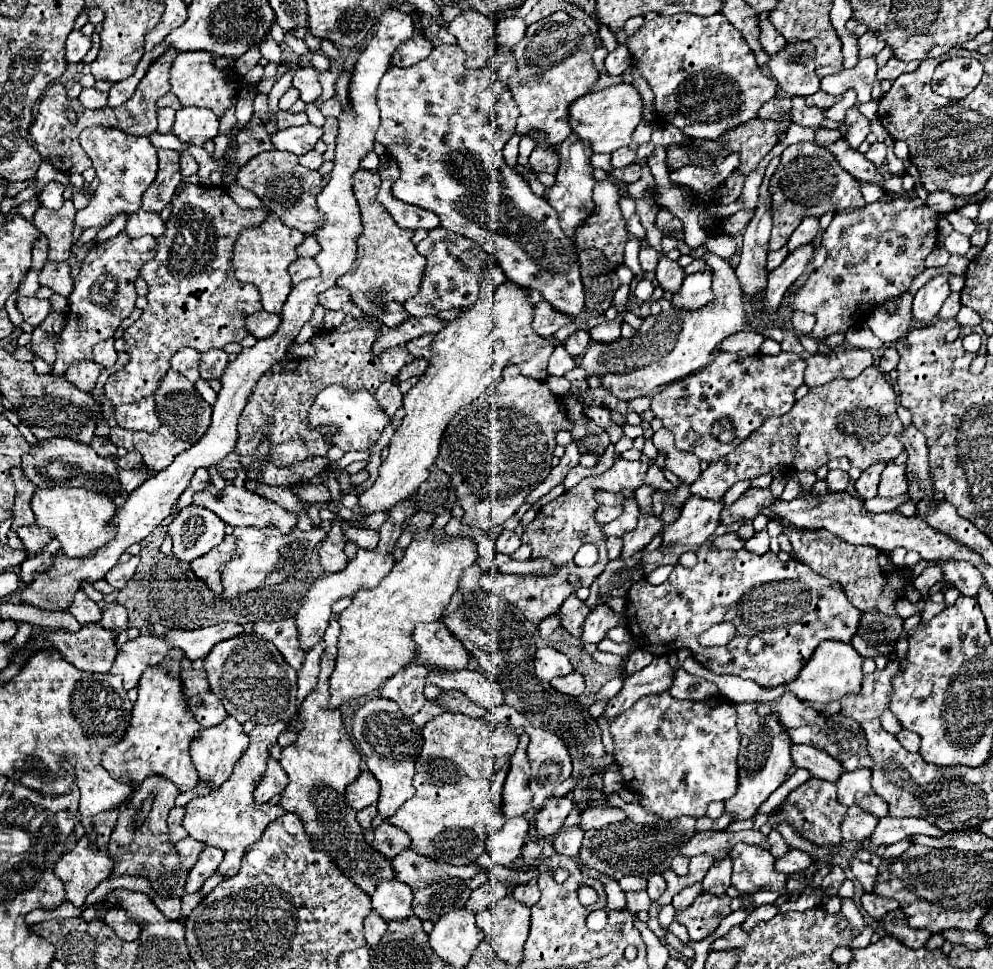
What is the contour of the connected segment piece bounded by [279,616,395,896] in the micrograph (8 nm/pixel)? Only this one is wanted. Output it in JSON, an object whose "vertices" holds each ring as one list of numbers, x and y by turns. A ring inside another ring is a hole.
{"vertices":[[333,616,323,638,325,652,321,654,321,672,317,676,317,686,301,706,301,718,305,726,297,736,297,742,281,750,279,762,289,776,289,784,281,792,279,806,287,812,297,814,307,826,309,836,317,844,317,848,327,850,333,862,345,872,345,876,351,878,365,894,373,896,377,882,393,878,395,872,389,866,389,860,365,842,363,830,355,820,355,810,349,808,345,802,345,786,359,776,361,756,345,732,341,710,329,706,329,678,335,666,337,638,339,622,337,616]]}

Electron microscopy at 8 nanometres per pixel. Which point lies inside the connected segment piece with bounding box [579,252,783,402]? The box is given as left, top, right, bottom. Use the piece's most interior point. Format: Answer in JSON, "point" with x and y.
{"point":[678,342]}

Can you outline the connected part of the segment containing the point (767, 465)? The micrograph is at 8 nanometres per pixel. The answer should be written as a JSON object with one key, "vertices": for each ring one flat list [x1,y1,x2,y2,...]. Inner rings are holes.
{"vertices":[[875,366,863,370,857,378,837,378,829,384,809,388,807,396,797,400,789,414,769,418,759,430,745,438,737,450,709,464,709,468,691,484,691,494,701,494,717,502,733,484,769,474,779,464,787,470,793,466,797,472,817,472,829,460,843,456,859,470,867,470,871,464,879,462,887,464,903,452,903,446,897,438,903,430,903,424,897,418,895,408,897,392]]}

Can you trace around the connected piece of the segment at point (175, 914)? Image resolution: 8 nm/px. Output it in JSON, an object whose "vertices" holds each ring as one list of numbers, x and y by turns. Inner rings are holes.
{"vertices":[[159,898,155,902,155,906,163,912,165,918,169,920,175,920,175,922,181,922,181,900,177,898]]}

